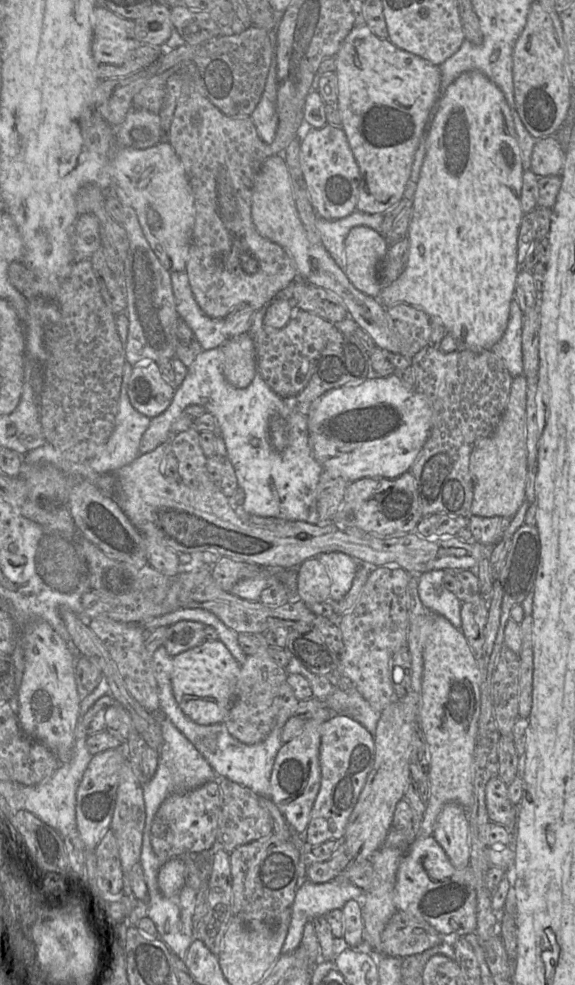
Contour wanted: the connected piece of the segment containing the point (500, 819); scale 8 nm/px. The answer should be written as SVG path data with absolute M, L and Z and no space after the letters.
M493 777L486 785L486 808L491 822L512 828L516 822L517 806L508 798L508 785Z

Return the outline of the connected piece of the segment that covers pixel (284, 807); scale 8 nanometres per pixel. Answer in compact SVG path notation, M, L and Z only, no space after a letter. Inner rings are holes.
M307 720L303 730L292 740L283 744L279 749L273 764L270 778L270 799L279 809L286 823L293 827L297 834L303 834L308 827L310 814L320 789L321 767L319 750L321 743L321 727L325 721Z

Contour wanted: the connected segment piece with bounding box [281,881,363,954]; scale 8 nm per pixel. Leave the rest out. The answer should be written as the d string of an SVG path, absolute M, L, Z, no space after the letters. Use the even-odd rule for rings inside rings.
M306 881L298 888L291 907L292 914L281 954L294 952L301 944L303 929L315 917L341 910L349 900L362 901L363 890L351 883L313 883Z

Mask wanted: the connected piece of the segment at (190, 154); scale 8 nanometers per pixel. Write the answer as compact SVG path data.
M184 80L167 140L185 169L194 197L195 224L185 272L199 307L211 318L224 318L240 303L249 304L255 311L268 305L279 291L298 279L289 254L261 236L252 221L252 187L263 162L270 157L270 145L260 139L250 117L223 114L190 81Z

